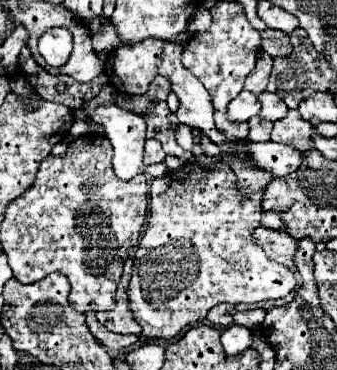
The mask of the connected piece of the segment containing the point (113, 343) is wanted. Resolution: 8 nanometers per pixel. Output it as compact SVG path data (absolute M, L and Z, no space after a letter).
M93 311L87 313L87 325L89 325L91 333L95 335L95 339L99 339L109 351L125 351L125 349L129 349L131 345L135 345L139 341L137 335L119 335L119 333L109 331L105 325L101 325L97 321Z

